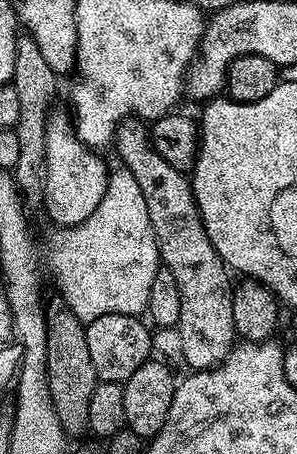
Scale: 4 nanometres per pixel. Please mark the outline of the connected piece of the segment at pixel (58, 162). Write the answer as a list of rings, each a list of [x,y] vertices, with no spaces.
[[[58,111],[47,119],[47,138],[45,139],[45,184],[42,200],[47,201],[47,217],[59,229],[72,229],[74,225],[85,223],[97,203],[107,190],[109,168],[96,150],[90,149],[75,133],[72,118]]]

